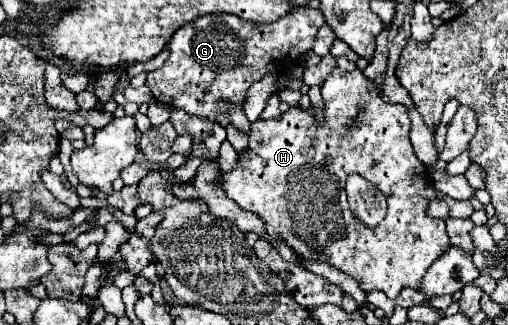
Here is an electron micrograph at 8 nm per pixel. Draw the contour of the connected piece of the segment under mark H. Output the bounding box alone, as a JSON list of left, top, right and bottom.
[223,68,451,298]

